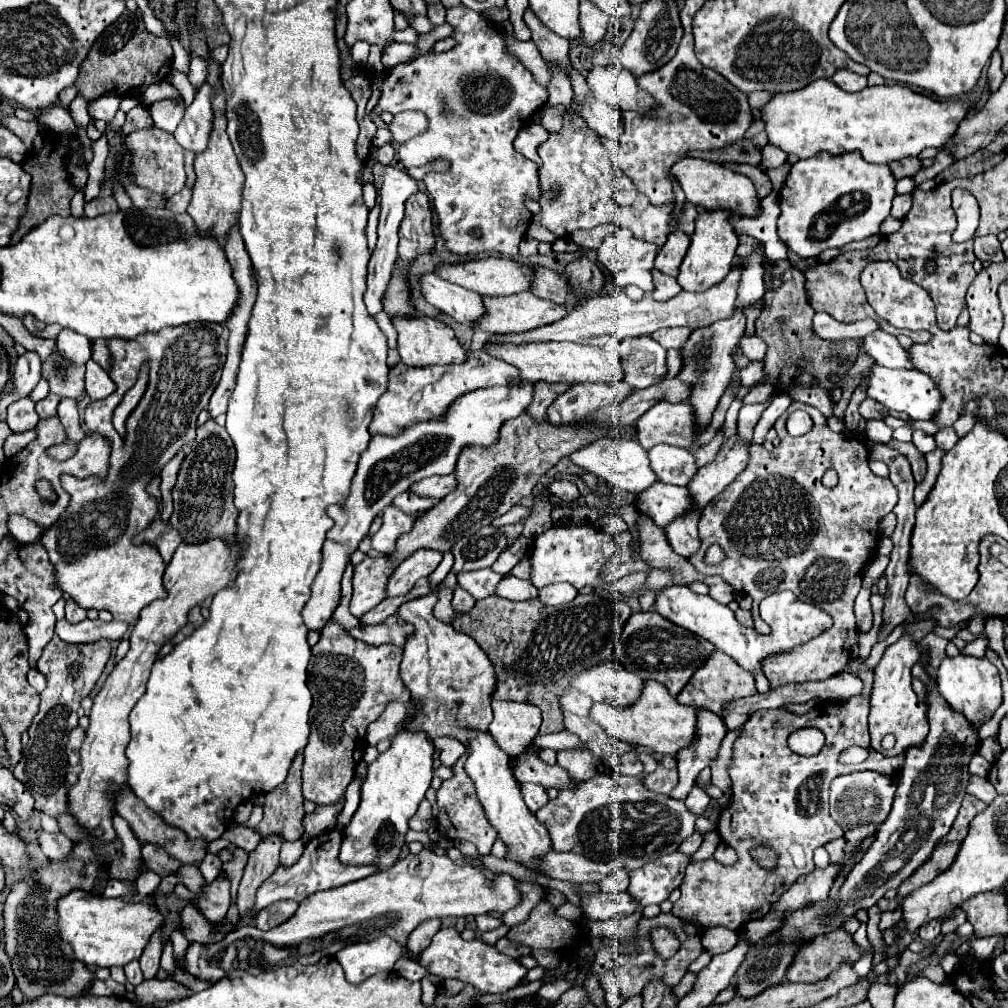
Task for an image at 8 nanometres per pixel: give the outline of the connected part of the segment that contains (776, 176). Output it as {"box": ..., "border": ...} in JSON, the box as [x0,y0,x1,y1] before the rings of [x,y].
{"box":[767,163,791,193],"border":[[[785,163],[785,165],[777,167],[777,169],[767,169],[767,175],[769,175],[771,183],[773,183],[773,191],[775,193],[781,191],[781,185],[785,183],[785,179],[789,175],[789,169],[791,169],[791,163]]]}

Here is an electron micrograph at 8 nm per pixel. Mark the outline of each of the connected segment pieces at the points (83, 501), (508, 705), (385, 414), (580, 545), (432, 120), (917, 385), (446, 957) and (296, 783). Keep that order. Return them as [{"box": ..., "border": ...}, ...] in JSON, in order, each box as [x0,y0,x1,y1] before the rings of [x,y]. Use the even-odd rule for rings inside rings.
[{"box":[39,323,227,623],"border":[[[197,323],[197,325],[179,325],[173,329],[161,329],[159,333],[147,333],[133,341],[123,341],[123,339],[107,341],[113,355],[109,377],[113,379],[117,389],[109,397],[89,403],[89,407],[85,409],[85,425],[91,433],[99,433],[101,437],[109,439],[111,443],[109,473],[107,477],[87,477],[87,479],[69,475],[61,477],[61,485],[69,493],[71,501],[65,513],[49,529],[45,529],[45,533],[39,539],[39,543],[49,553],[51,565],[55,567],[55,585],[63,593],[67,593],[77,605],[97,611],[107,609],[115,619],[135,623],[143,607],[147,607],[155,599],[165,597],[165,587],[163,587],[165,563],[161,555],[149,543],[133,545],[133,537],[145,531],[145,527],[149,527],[149,523],[153,523],[153,519],[159,513],[159,501],[147,493],[147,483],[159,477],[161,469],[187,443],[193,443],[197,415],[209,405],[209,397],[213,395],[217,381],[221,379],[221,369],[227,359],[227,339],[223,333],[225,333],[223,325]],[[145,363],[149,365],[149,383],[139,405],[125,421],[127,433],[125,437],[121,437],[113,429],[113,409],[121,403],[121,395],[125,395],[133,387],[133,379],[137,379],[137,373]]]},{"box":[489,701,541,757],"border":[[[493,701],[493,715],[489,733],[511,757],[523,753],[527,745],[531,745],[541,725],[541,709],[529,703]]]},{"box":[369,351,521,437],"border":[[[469,351],[467,361],[463,361],[461,365],[427,365],[425,369],[413,369],[399,361],[395,367],[389,369],[387,391],[379,397],[375,405],[369,433],[371,437],[377,433],[395,437],[399,431],[413,423],[417,425],[421,421],[441,419],[449,411],[449,405],[457,401],[457,397],[463,397],[473,389],[507,385],[509,379],[521,381],[519,371],[501,359],[487,355],[485,351]]]},{"box":[530,525,649,597],"border":[[[553,525],[551,529],[537,536],[534,541],[533,553],[530,557],[531,583],[537,589],[551,583],[567,581],[575,589],[589,585],[593,589],[607,589],[607,591],[617,591],[623,595],[637,595],[637,597],[649,593],[645,585],[649,571],[629,573],[617,583],[601,581],[601,569],[605,567],[605,561],[609,561],[609,557],[613,557],[613,553],[617,551],[617,541],[611,535],[597,529],[595,525]]]},{"box":[371,5,547,257],"border":[[[459,5],[447,9],[447,23],[455,27],[453,37],[459,45],[445,53],[429,53],[417,57],[411,63],[399,63],[395,67],[389,67],[387,77],[383,79],[381,99],[371,109],[371,115],[395,115],[407,109],[419,109],[429,117],[429,131],[401,145],[399,159],[407,169],[423,167],[437,157],[447,157],[451,161],[449,173],[425,173],[423,183],[439,215],[441,233],[453,253],[473,255],[481,251],[499,251],[515,257],[519,253],[519,241],[523,239],[531,221],[531,213],[523,201],[527,195],[531,195],[531,199],[539,199],[539,185],[537,165],[527,157],[519,155],[513,149],[513,141],[519,129],[529,123],[533,115],[547,103],[547,89],[535,83],[531,71],[523,67],[521,61],[505,53],[505,43],[501,39],[499,27],[481,17],[481,13]],[[443,103],[447,103],[449,113],[443,113]]]},{"box":[863,363,941,421],"border":[[[873,363],[863,381],[867,383],[867,391],[865,391],[867,397],[879,401],[889,411],[891,409],[901,411],[907,413],[911,419],[925,419],[925,421],[929,421],[939,411],[941,395],[935,381],[931,381],[929,375],[917,369],[885,369],[883,365]]]},{"box":[417,927,527,993],"border":[[[453,927],[441,929],[433,937],[431,945],[423,953],[417,955],[417,963],[441,979],[455,977],[455,979],[461,979],[463,983],[471,983],[481,993],[505,993],[505,991],[517,987],[521,977],[525,977],[525,973],[527,973],[527,969],[521,967],[513,957],[499,953],[495,947],[491,947],[483,941],[477,941],[477,939],[465,941],[459,935],[459,931],[455,931]]]},{"box":[259,751,305,841],"border":[[[303,751],[297,753],[297,757],[293,759],[289,775],[279,785],[279,789],[265,793],[263,819],[259,823],[261,835],[279,833],[285,841],[295,841],[303,835],[301,819],[305,811],[301,795],[301,765],[303,765]]]}]

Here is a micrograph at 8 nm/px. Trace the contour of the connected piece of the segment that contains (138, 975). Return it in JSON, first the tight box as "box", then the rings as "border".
{"box":[125,961,143,985],"border":[[[139,961],[127,963],[125,965],[125,975],[127,975],[127,981],[133,983],[133,985],[143,983],[143,973],[141,973],[141,967],[139,967]]]}

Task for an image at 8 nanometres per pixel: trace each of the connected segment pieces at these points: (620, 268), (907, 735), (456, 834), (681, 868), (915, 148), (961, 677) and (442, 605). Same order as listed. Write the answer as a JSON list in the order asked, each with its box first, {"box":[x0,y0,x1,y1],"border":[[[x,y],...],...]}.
[{"box":[597,229,657,293],"border":[[[617,229],[597,249],[597,263],[619,287],[637,285],[645,293],[651,293],[651,269],[655,255],[657,245],[633,237],[629,229]]]},{"box":[869,633,929,755],"border":[[[903,633],[901,639],[885,649],[883,659],[875,667],[875,681],[871,693],[871,713],[869,713],[869,733],[871,745],[879,753],[885,755],[899,755],[905,753],[909,747],[923,745],[929,733],[927,721],[927,705],[919,703],[913,687],[911,687],[911,667],[921,661],[919,645],[913,641],[911,635]]]},{"box":[437,757,497,855],"border":[[[459,757],[455,767],[453,767],[453,777],[443,781],[443,785],[439,787],[437,799],[439,799],[439,823],[447,827],[447,837],[449,839],[465,839],[471,841],[481,855],[491,853],[491,845],[497,837],[497,831],[493,829],[493,825],[489,825],[489,819],[485,817],[483,805],[479,803],[477,795],[475,795],[475,785],[471,781],[471,777],[465,773],[463,765],[465,765],[465,757]]]},{"box":[627,851,689,907],"border":[[[679,851],[665,855],[649,865],[643,865],[641,869],[631,871],[631,883],[627,893],[639,907],[651,903],[659,905],[669,897],[673,889],[681,885],[687,865],[689,855],[683,855]]]},{"box":[759,79,975,163],"border":[[[817,79],[805,89],[773,95],[771,101],[759,109],[759,119],[765,125],[769,145],[779,147],[789,155],[797,155],[799,159],[813,157],[819,151],[839,155],[857,149],[861,151],[863,159],[869,163],[889,163],[909,155],[919,155],[927,147],[937,147],[937,149],[943,147],[949,141],[949,137],[957,131],[957,125],[965,117],[967,109],[973,105],[975,103],[961,101],[961,99],[935,101],[927,95],[921,95],[901,85],[877,85],[857,93],[847,93],[829,79]]]},{"box":[937,655,1001,729],"border":[[[957,655],[957,657],[945,657],[937,669],[937,691],[941,693],[941,697],[949,703],[949,707],[961,715],[965,715],[965,719],[979,729],[983,723],[987,723],[995,711],[1001,705],[1001,679],[999,679],[999,671],[993,663],[989,663],[985,657],[977,659],[977,657],[969,657],[969,655]]]},{"box":[435,589,455,623],"border":[[[441,589],[439,601],[437,601],[437,607],[435,607],[435,617],[439,617],[445,623],[451,623],[451,619],[455,617],[455,611],[451,607],[451,597],[453,597],[451,589]]]}]

